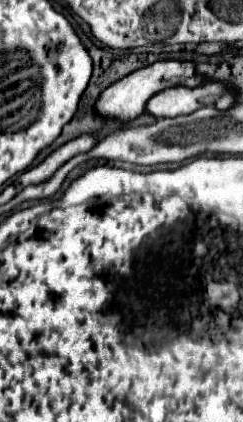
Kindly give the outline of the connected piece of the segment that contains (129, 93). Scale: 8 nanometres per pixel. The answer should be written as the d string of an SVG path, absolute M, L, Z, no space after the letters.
M175 60L155 62L151 66L145 66L145 68L139 68L131 74L127 74L125 78L113 82L107 90L103 90L99 100L95 102L95 112L97 112L97 116L101 116L105 120L119 120L119 122L127 124L127 122L135 120L139 114L143 114L145 104L151 96L155 96L163 88L169 88L167 80L171 80L171 78L177 78L179 86L199 86L201 84L191 62L175 62Z

